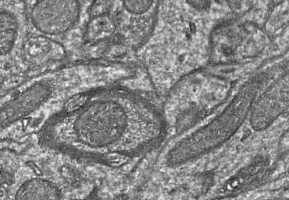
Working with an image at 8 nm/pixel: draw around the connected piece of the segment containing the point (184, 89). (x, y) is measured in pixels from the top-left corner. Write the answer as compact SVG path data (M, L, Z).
M203 70L194 71L182 77L164 99L163 107L161 108L168 126L175 127L179 118L187 112L196 112L198 118L204 117L226 100L232 85L233 83L209 75Z

